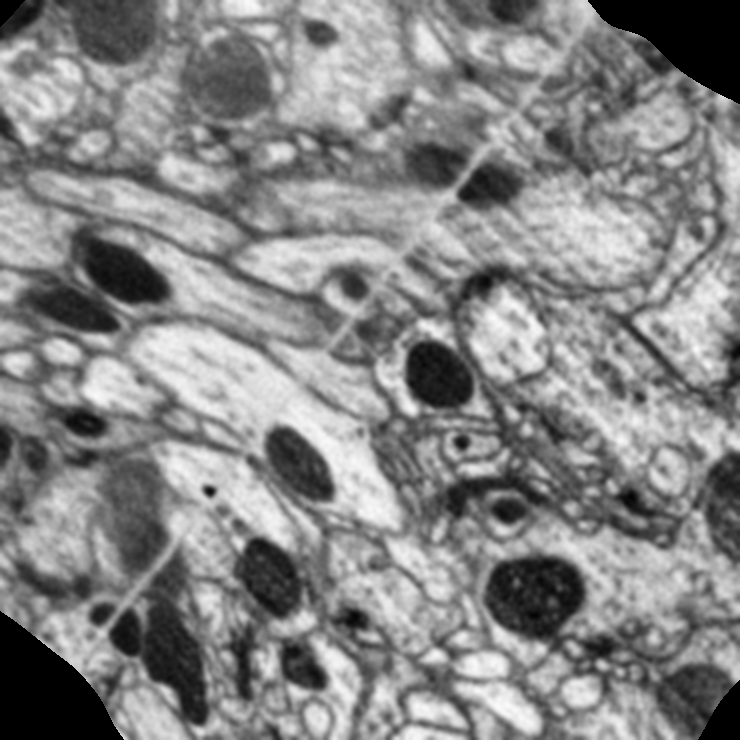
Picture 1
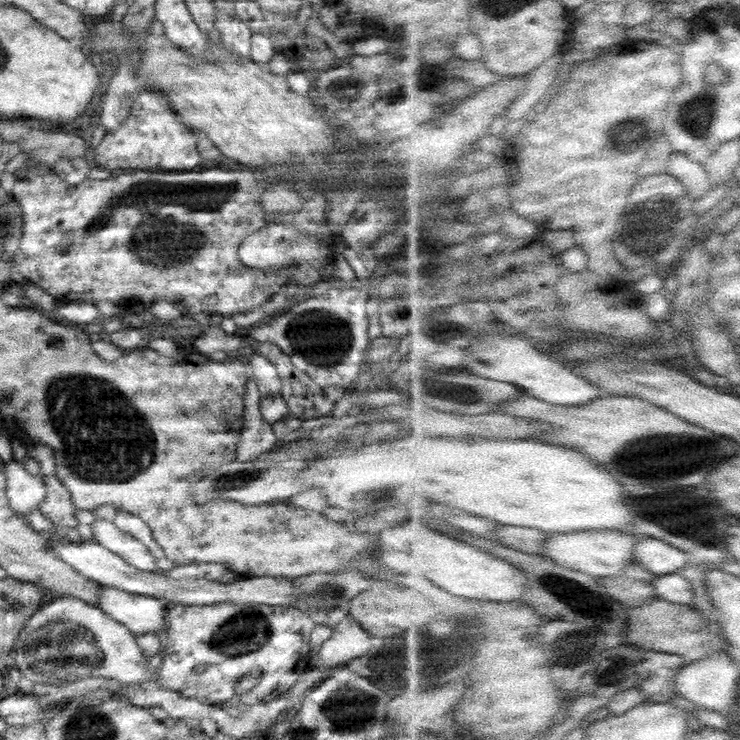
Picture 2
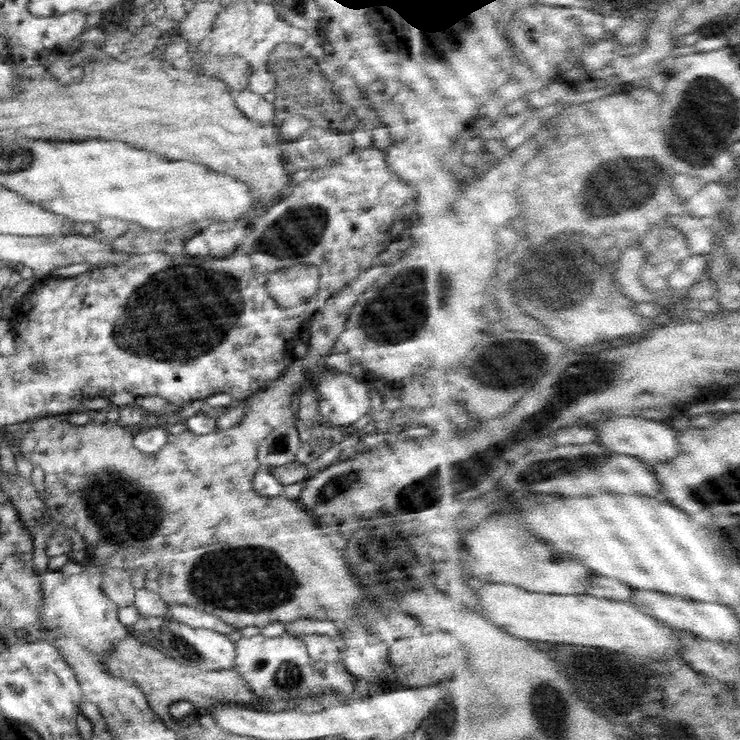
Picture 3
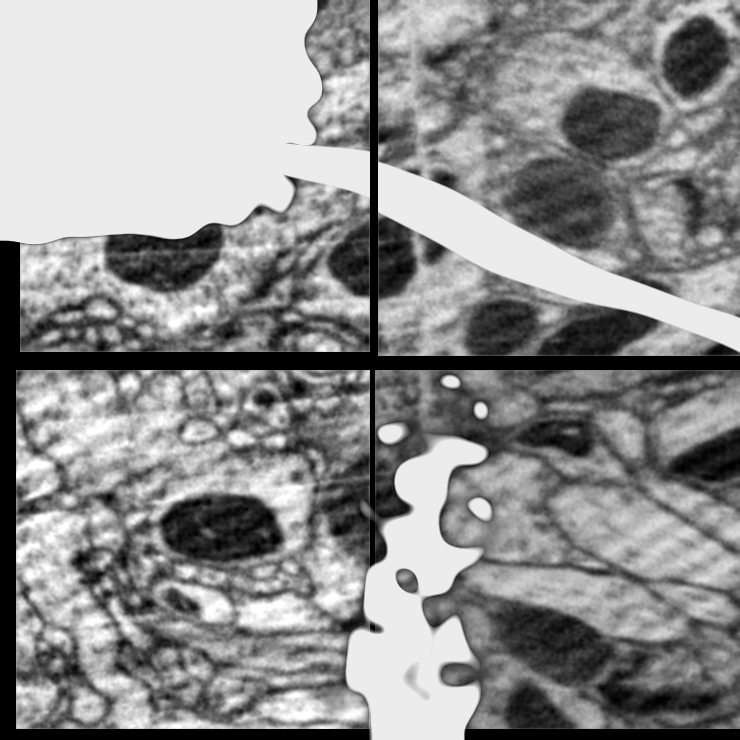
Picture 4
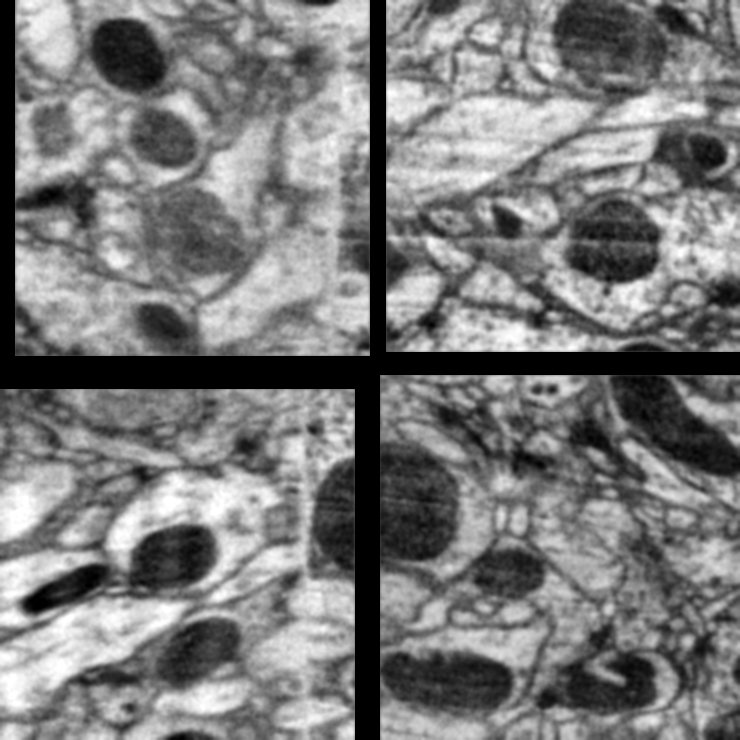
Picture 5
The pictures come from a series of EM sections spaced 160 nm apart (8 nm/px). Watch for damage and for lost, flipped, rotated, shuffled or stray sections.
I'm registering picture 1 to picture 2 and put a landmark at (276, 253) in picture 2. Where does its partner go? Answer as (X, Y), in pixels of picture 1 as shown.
(514, 339)

